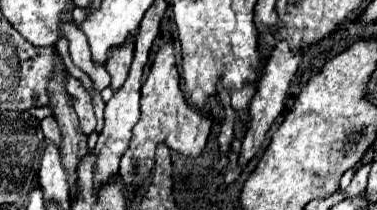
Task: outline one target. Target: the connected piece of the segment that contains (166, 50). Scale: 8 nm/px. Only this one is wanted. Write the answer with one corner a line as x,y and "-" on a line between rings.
171,41
165,43
157,51
151,71
141,87
141,119
133,129
129,149
121,157
121,165
119,165
119,175
123,177
123,181
127,181
127,185
135,189
141,189
141,185
145,183
145,179
153,169
153,155
159,143
167,143
171,149
177,149
183,155
197,157
206,146
211,131
213,118
209,116
209,111
205,116
183,99
183,93
179,89
179,73
175,67
173,43

